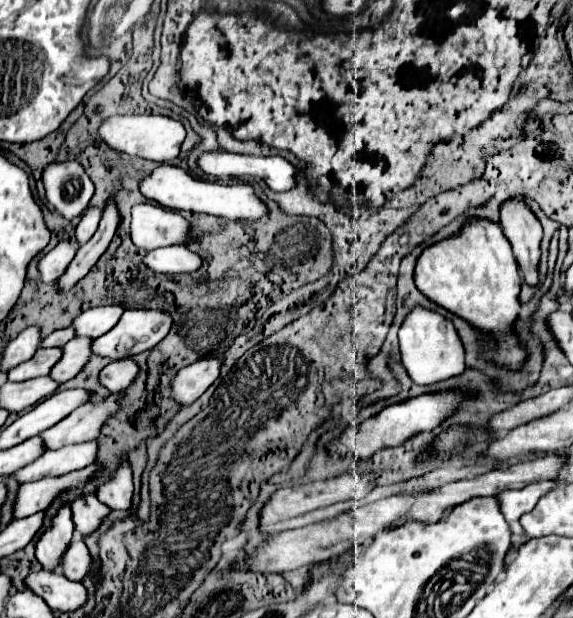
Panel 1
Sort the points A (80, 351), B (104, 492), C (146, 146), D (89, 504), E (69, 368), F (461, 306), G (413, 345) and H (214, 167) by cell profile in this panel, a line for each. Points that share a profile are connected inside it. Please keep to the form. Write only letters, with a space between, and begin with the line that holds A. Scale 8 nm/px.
A E
B
C
D
F
G
H

